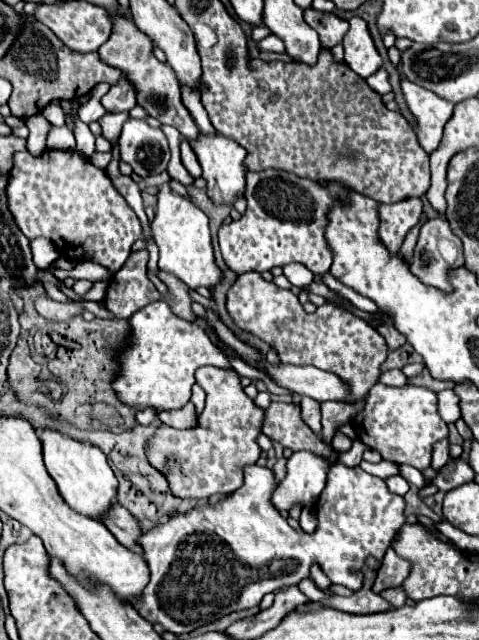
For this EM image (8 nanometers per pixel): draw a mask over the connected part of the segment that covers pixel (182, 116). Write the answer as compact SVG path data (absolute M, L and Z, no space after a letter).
M116 17L112 35L110 35L110 39L104 45L100 45L98 55L100 55L100 59L106 65L118 67L122 71L122 75L128 77L128 81L136 89L136 103L140 107L144 107L146 115L158 119L162 125L176 127L182 133L182 137L186 137L188 141L198 137L198 127L196 127L194 119L190 117L188 109L182 105L180 83L176 79L174 69L168 63L160 63L154 57L154 53L152 53L152 41L134 25L134 21Z

